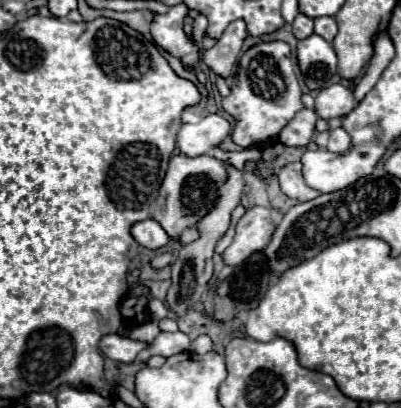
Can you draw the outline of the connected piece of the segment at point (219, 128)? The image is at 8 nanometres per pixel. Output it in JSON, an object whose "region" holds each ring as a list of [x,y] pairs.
{"region":[[[208,114],[196,124],[182,124],[176,146],[184,156],[202,156],[216,148],[230,132],[230,122],[220,114]]]}

